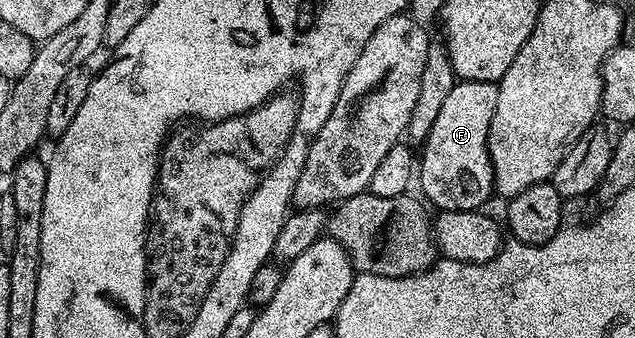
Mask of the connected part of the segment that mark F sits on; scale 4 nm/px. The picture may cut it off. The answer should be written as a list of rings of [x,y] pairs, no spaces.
[[[461,80],[451,88],[443,109],[435,124],[431,124],[429,135],[425,137],[419,150],[420,193],[427,199],[430,207],[437,206],[438,211],[481,210],[484,202],[489,197],[494,197],[493,165],[489,159],[489,129],[491,116],[495,116],[496,103],[496,82]]]

